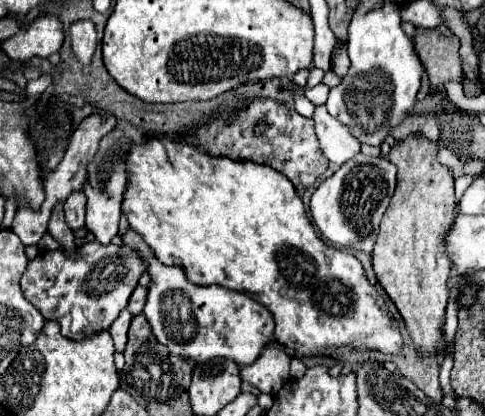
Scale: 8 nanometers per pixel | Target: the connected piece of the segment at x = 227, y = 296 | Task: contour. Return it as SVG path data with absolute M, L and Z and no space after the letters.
M127 227L123 235L125 245L137 247L141 257L149 263L147 273L151 275L147 305L143 309L151 329L161 345L169 347L169 351L183 359L193 359L195 363L205 363L215 357L225 357L235 361L237 365L251 365L267 341L273 339L273 317L263 305L255 303L243 293L231 291L221 285L199 287L187 281L179 267L169 267L159 263L147 243L141 239L137 231Z

